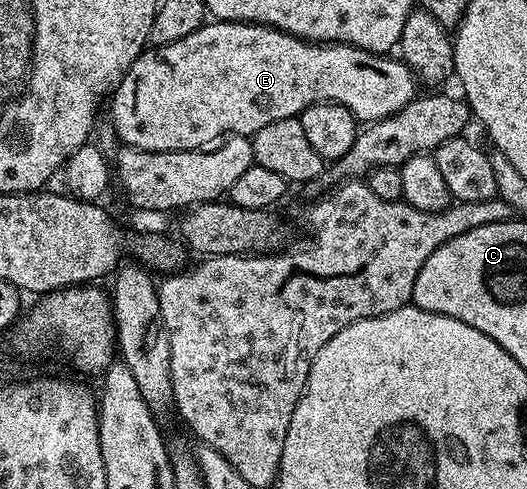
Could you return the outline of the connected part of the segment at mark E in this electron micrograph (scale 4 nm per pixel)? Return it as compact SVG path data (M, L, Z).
M207 21L200 29L196 29L196 33L188 33L184 41L176 41L167 47L143 50L138 60L130 66L128 73L120 81L118 88L112 93L112 98L109 100L111 103L108 122L114 129L117 142L127 147L135 147L141 151L197 151L226 136L253 137L257 131L264 129L264 125L272 125L272 121L301 116L304 109L317 103L339 103L349 109L355 119L363 124L375 123L384 117L394 115L400 109L404 109L404 105L411 103L416 98L414 87L416 88L414 74L406 68L401 58L391 57L389 54L374 55L359 47L351 47L348 43L311 43L309 39L298 39L286 31L278 31L274 27L267 27L261 23Z

